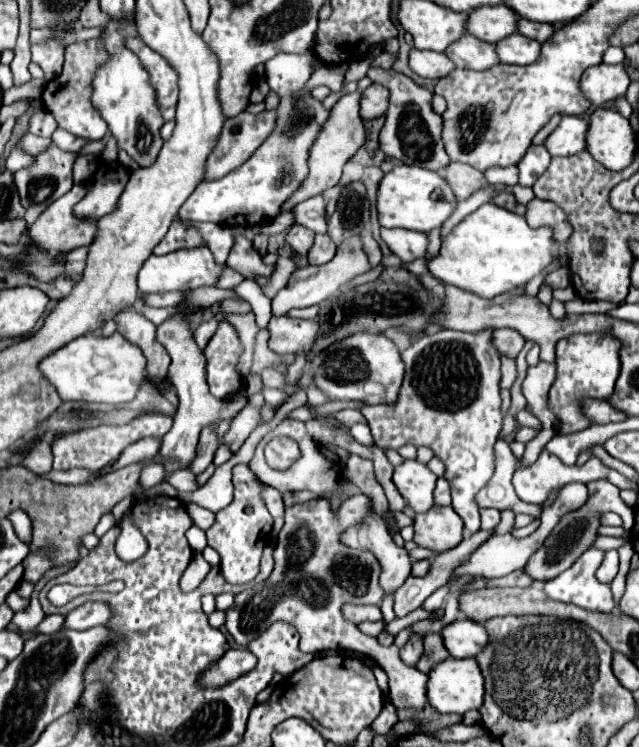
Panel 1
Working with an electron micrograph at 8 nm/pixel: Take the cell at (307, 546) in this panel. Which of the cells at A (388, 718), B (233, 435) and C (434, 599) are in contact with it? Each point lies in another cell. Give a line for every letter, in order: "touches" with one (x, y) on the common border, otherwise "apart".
A: touches (391, 702)
B: apart
C: apart

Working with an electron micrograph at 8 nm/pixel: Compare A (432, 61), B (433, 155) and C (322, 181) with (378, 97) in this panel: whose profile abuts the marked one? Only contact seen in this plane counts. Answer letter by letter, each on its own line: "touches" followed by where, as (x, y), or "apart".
A: apart
B: touches (388, 94)
C: touches (359, 107)

